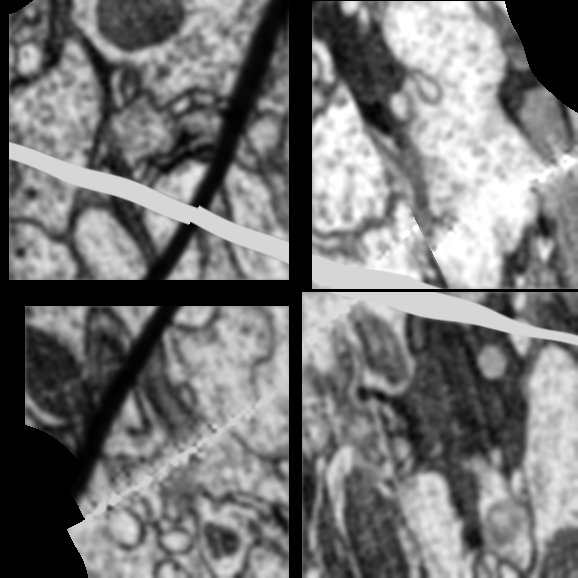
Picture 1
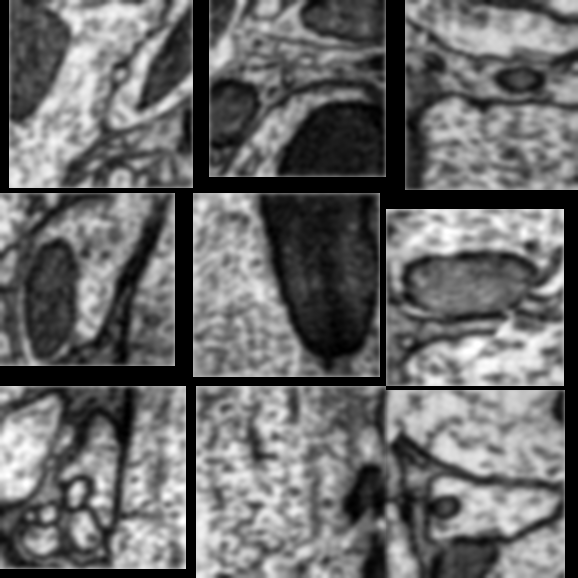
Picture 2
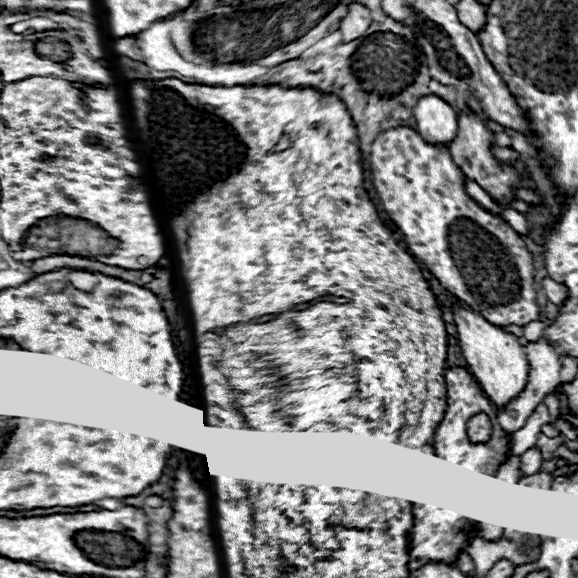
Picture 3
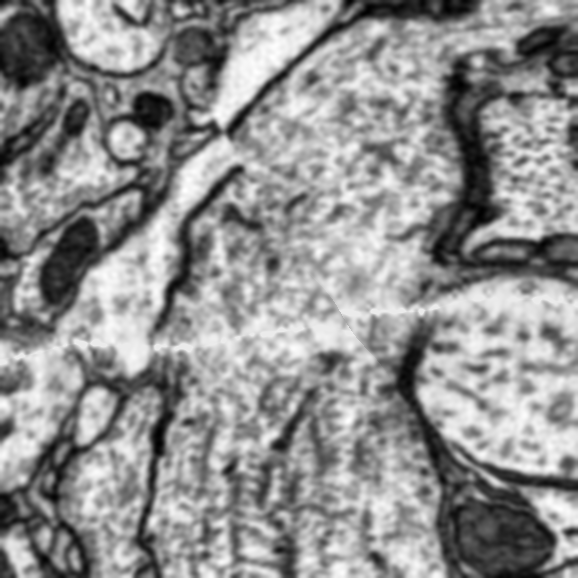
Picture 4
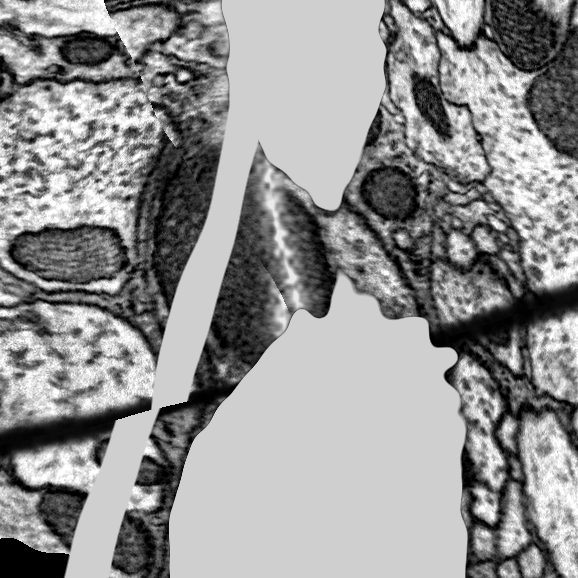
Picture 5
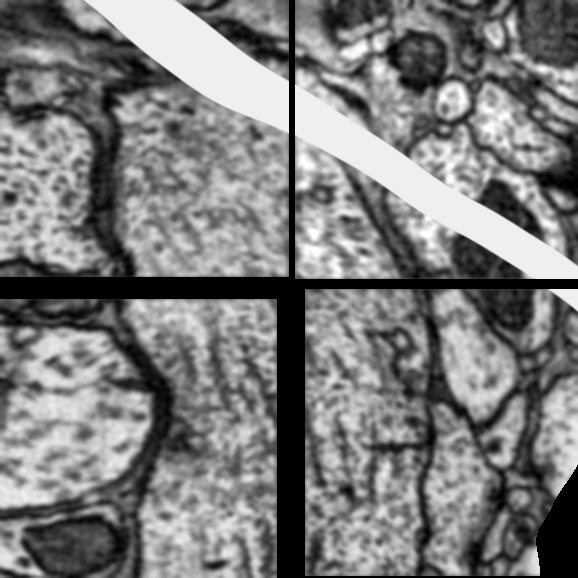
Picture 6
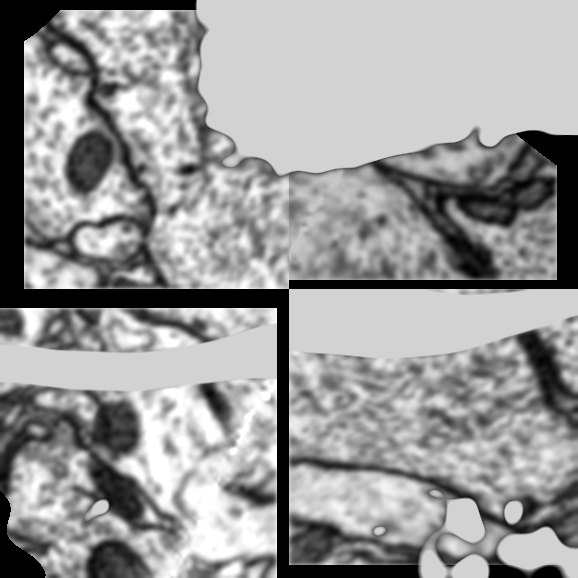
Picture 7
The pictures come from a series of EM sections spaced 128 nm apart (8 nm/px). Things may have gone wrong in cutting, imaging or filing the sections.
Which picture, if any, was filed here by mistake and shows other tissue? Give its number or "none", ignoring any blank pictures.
1

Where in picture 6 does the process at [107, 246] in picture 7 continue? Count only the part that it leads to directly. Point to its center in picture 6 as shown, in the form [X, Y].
[499, 441]

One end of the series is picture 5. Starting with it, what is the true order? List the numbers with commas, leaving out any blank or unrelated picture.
5, 2, 3, 6, 4, 7

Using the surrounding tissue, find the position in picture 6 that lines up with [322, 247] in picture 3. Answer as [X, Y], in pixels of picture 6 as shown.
[320, 269]

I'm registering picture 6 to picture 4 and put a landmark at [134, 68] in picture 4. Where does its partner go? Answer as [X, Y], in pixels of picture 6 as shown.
[448, 13]

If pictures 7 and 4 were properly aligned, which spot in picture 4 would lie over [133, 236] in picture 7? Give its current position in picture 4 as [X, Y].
[139, 401]

